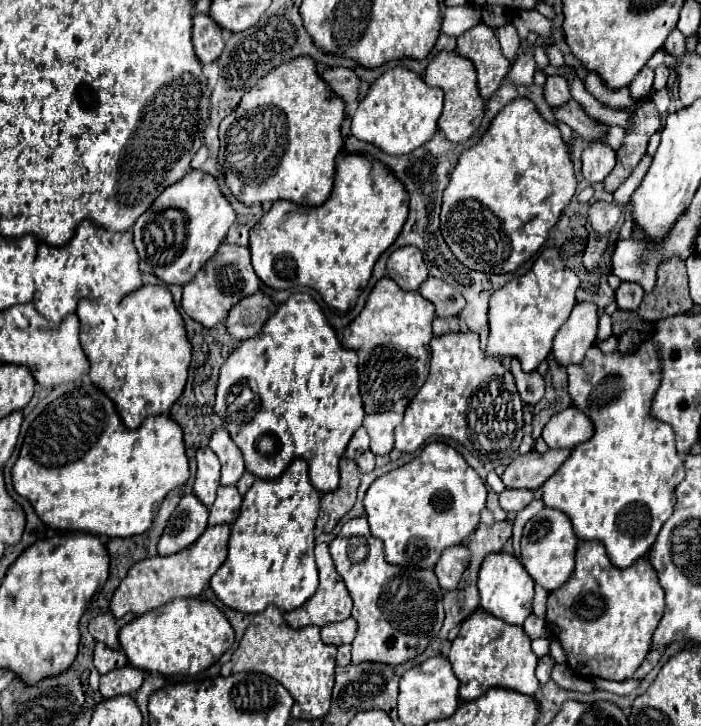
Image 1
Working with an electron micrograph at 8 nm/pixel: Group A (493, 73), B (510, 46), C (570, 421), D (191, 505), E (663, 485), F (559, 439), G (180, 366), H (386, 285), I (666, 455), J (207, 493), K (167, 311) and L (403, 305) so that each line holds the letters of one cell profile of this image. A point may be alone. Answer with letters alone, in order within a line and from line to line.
A
B
C F
D
E I
G K
H L
J

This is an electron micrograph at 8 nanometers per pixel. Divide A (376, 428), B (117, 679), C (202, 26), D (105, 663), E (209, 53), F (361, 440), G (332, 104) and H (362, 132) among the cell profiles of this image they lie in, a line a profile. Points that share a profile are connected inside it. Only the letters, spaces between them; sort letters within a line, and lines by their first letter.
A
B
C E
D
F
G
H

